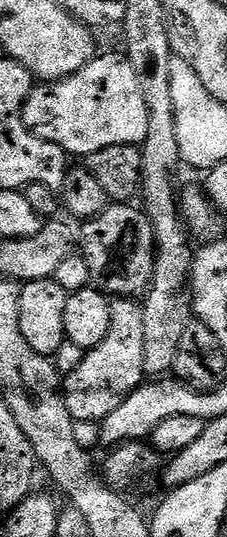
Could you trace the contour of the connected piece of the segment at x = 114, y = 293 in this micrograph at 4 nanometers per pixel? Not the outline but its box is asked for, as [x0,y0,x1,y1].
[80,202,154,298]

